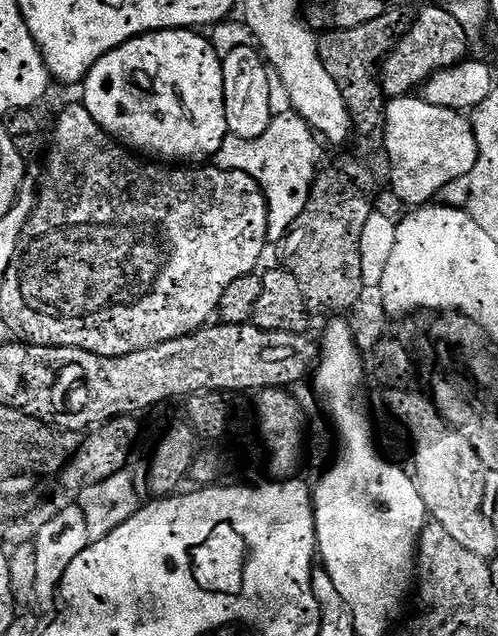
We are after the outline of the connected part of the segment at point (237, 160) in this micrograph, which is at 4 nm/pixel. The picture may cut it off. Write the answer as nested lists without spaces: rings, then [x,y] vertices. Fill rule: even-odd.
[[[288,110],[274,115],[266,133],[260,138],[227,135],[222,148],[212,158],[213,166],[227,171],[240,171],[258,181],[268,203],[267,233],[269,242],[283,242],[294,221],[305,209],[316,176],[315,132],[299,114]]]

